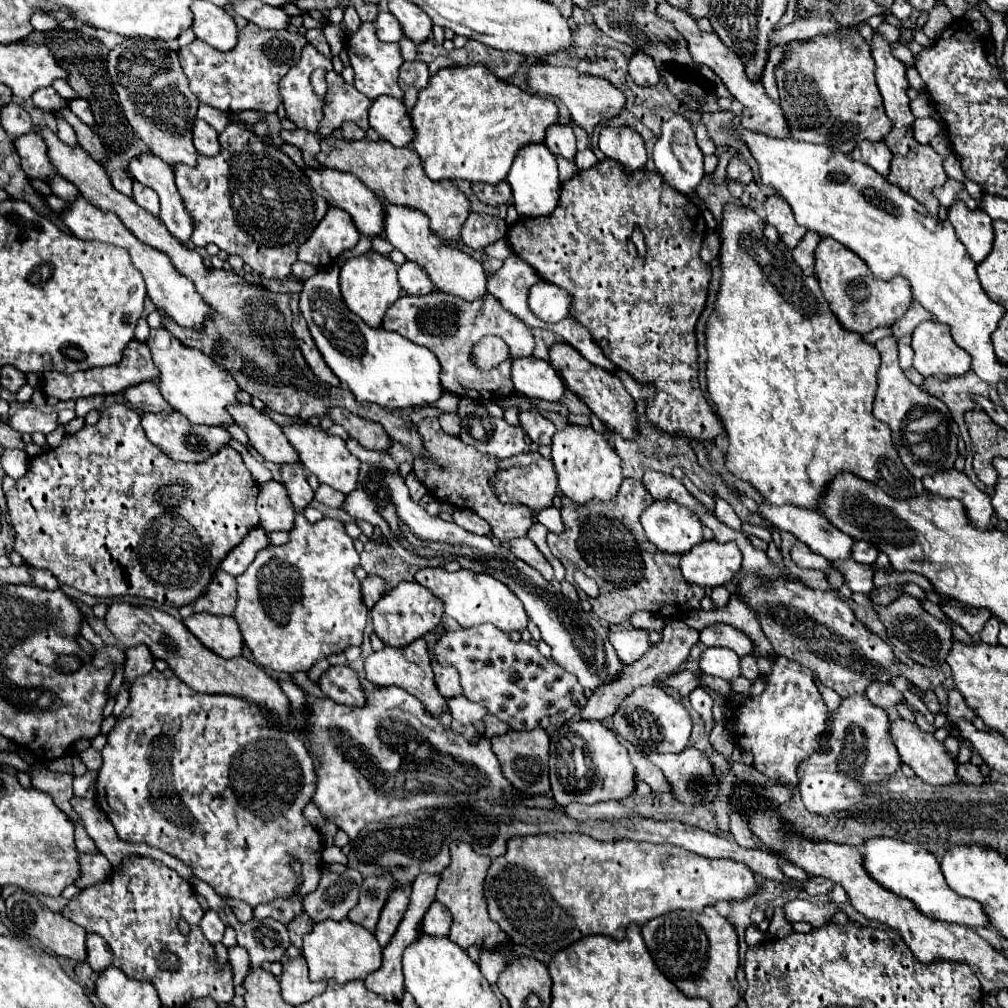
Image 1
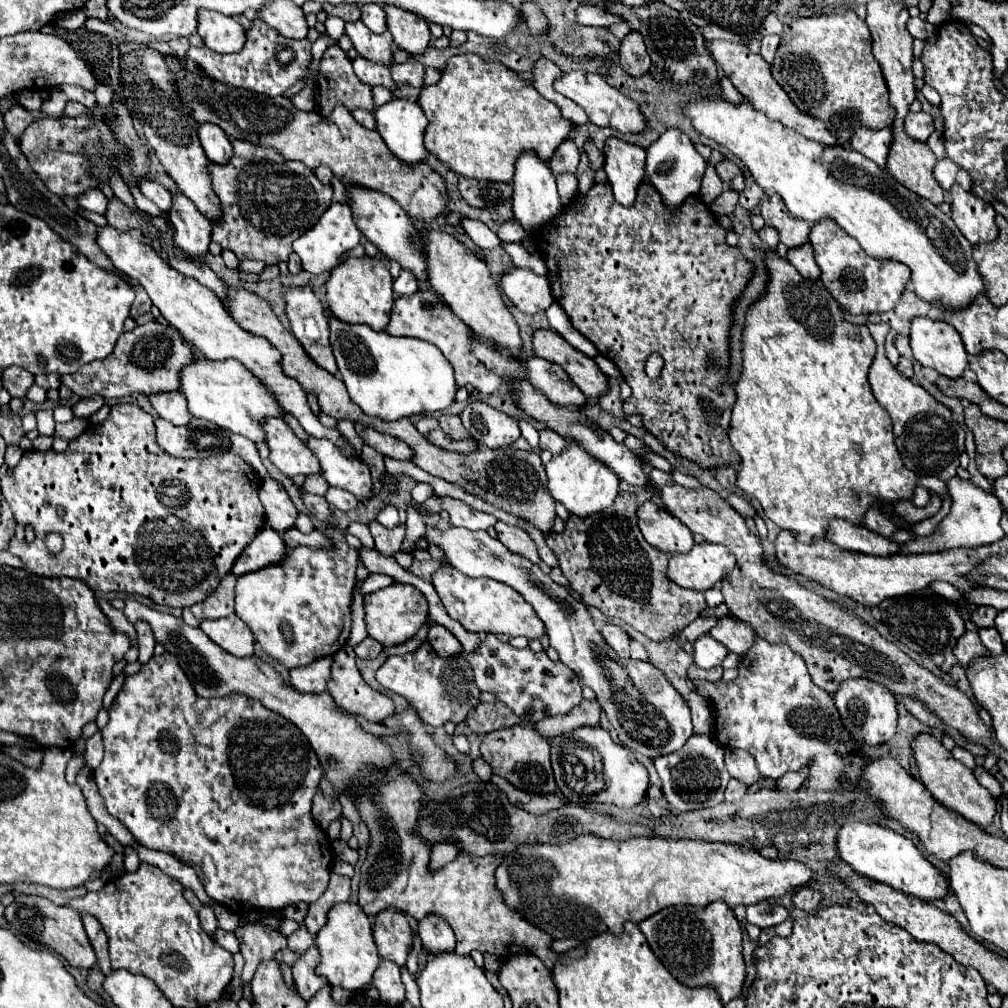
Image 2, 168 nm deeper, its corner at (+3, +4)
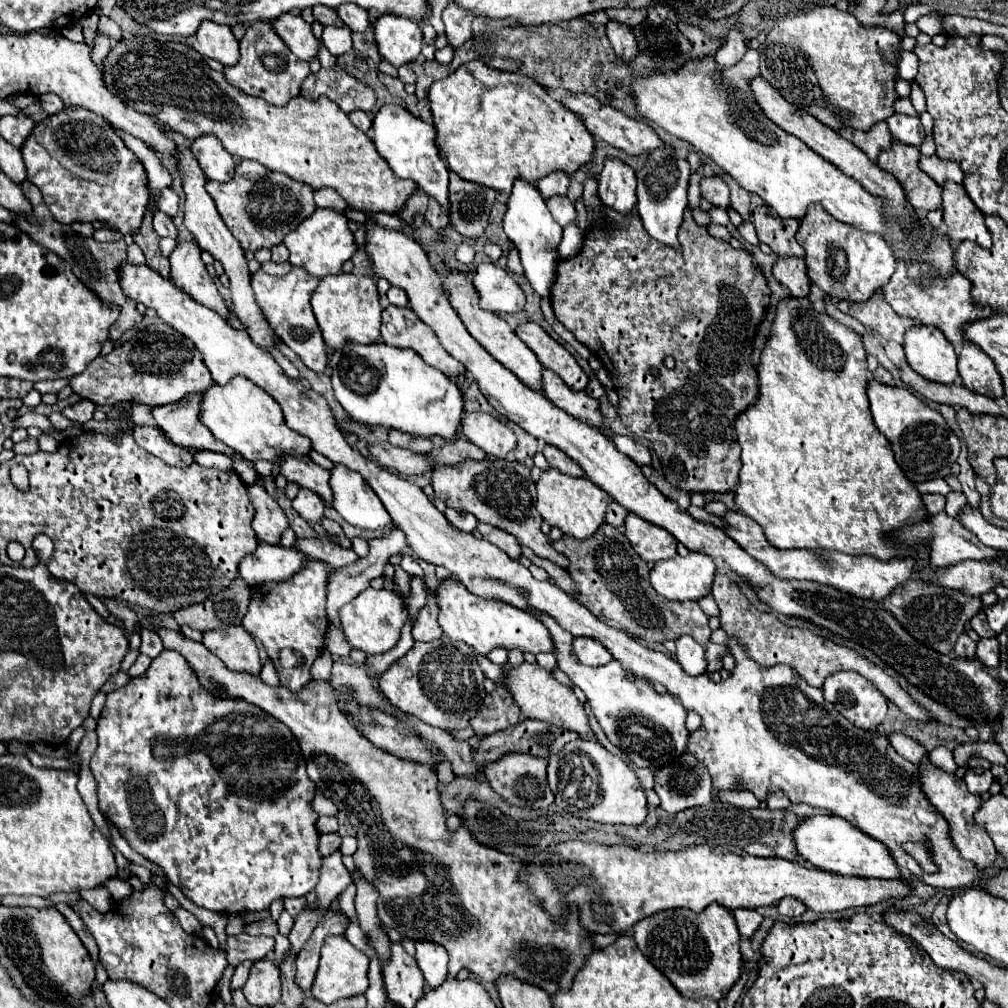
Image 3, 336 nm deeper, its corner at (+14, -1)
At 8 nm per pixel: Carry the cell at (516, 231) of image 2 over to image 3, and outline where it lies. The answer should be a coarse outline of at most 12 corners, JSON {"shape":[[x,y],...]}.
{"shape":[[512,245],[508,254],[508,270],[523,275],[518,250]]}

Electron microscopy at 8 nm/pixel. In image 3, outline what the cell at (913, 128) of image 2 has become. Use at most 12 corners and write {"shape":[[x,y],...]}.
{"shape":[[892,114],[890,132],[896,140],[920,146],[924,130],[918,116]]}

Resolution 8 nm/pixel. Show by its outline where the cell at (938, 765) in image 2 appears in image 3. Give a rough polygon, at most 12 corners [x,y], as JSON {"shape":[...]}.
{"shape":[[920,764],[920,786],[948,820],[960,856],[978,870],[998,852],[974,824],[980,796],[964,780]]}

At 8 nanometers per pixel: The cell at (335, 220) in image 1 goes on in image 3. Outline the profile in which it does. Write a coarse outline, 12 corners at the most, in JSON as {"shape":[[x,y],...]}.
{"shape":[[318,208],[286,234],[290,264],[340,274],[356,240],[344,214]]}

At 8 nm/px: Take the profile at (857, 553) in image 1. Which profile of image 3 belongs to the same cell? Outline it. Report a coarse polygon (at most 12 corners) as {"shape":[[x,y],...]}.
{"shape":[[922,494],[930,516],[944,510],[946,498]]}

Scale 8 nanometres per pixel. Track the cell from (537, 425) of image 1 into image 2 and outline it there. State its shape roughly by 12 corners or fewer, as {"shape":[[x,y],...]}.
{"shape":[[545,427],[539,431],[541,449],[553,455],[565,447],[565,437]]}

